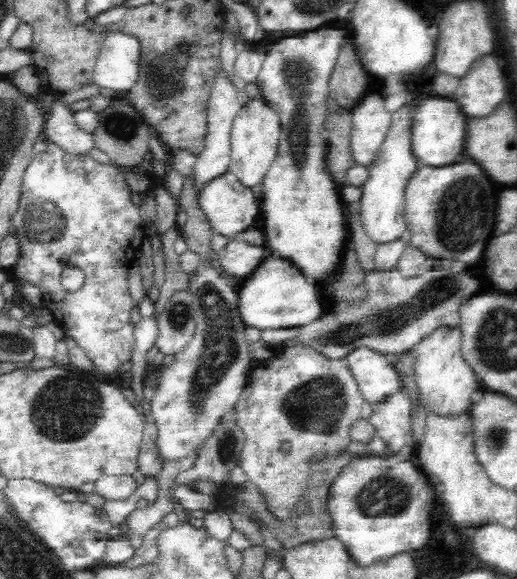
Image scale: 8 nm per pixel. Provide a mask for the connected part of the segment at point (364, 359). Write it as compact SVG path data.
M358 347L346 356L366 402L382 403L402 387L398 371L387 357L368 347Z

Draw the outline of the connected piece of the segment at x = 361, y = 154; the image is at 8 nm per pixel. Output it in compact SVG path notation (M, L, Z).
M368 94L349 110L351 113L352 130L350 146L352 158L356 165L368 166L375 160L381 144L386 138L391 125L391 112L384 106L384 98L380 94Z

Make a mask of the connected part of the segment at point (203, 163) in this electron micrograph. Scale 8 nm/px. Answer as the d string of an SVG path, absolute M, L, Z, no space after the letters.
M220 71L212 85L211 95L208 99L205 147L204 150L197 155L197 161L192 172L193 183L197 191L204 187L204 184L210 182L211 179L215 179L216 176L220 176L220 174L224 174L224 172L228 171L231 160L231 126L241 109L236 93L235 84L228 81L225 71Z

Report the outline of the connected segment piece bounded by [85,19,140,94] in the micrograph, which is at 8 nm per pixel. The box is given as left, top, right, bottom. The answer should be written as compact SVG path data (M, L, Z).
M88 19L85 26L90 30L102 30L101 34L105 36L93 70L93 82L121 94L128 92L139 73L138 39L120 31L107 31L94 23L94 19Z

